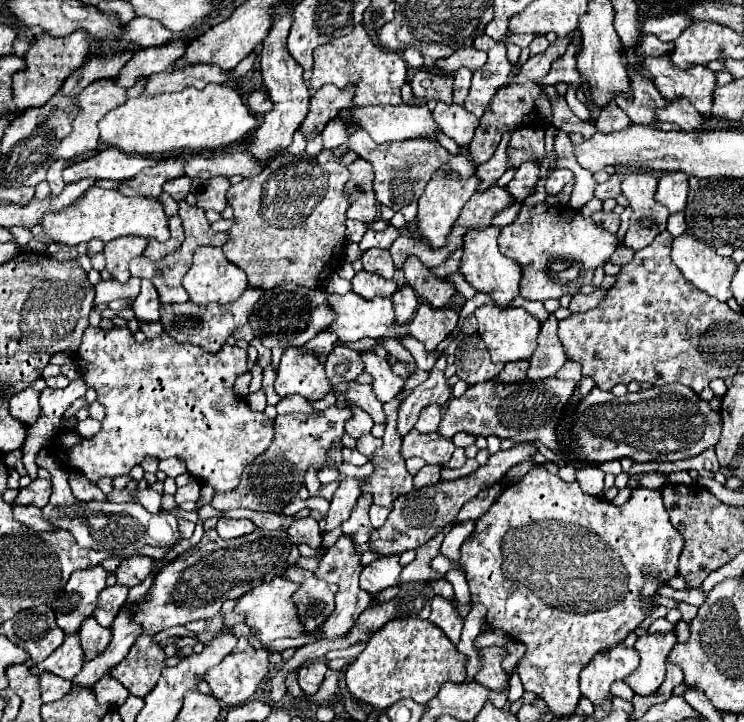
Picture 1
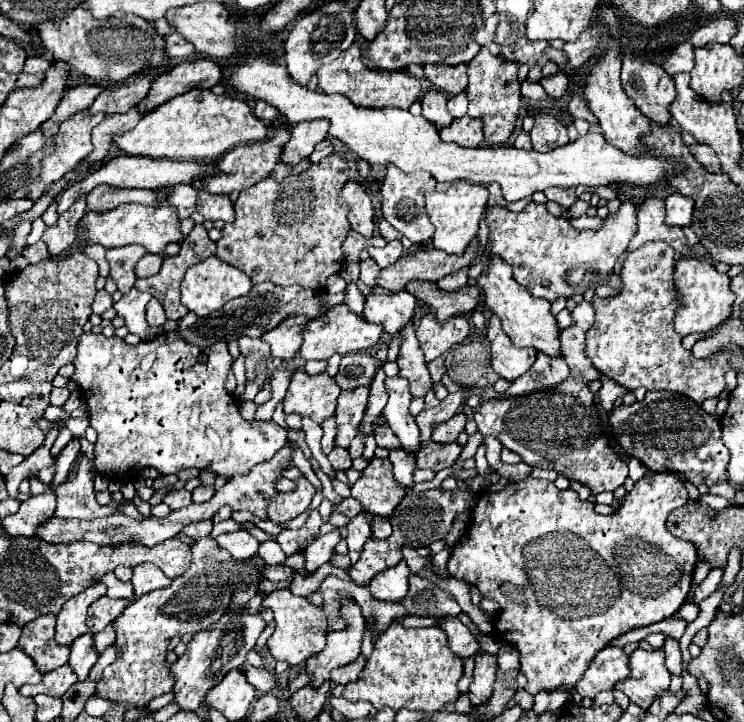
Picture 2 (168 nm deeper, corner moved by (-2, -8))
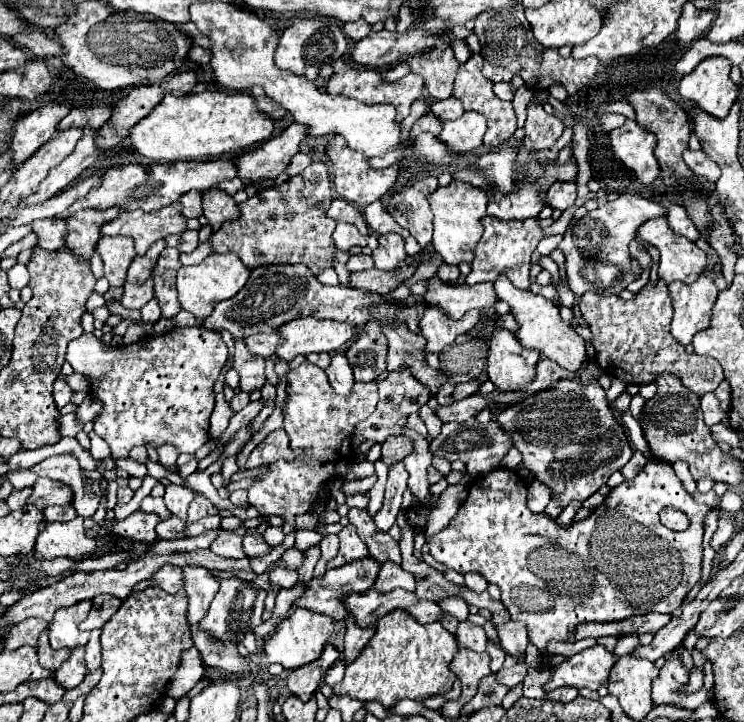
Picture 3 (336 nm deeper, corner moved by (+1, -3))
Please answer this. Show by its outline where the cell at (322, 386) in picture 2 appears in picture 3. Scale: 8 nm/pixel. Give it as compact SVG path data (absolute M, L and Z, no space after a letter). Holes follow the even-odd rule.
M301 363L295 369L289 369L287 373L287 399L283 405L283 429L289 435L289 447L291 449L303 449L303 453L299 457L295 457L293 461L285 461L279 459L271 465L267 465L267 473L259 475L257 481L247 489L249 491L249 505L255 507L259 511L259 515L279 515L283 517L283 531L285 535L289 535L295 529L295 517L309 513L313 501L319 497L319 487L325 483L331 483L333 479L345 479L347 475L347 467L355 461L353 449L351 449L351 435L353 429L359 421L367 419L377 405L377 383L355 383L353 391L349 397L341 397L337 395L329 381L327 375L321 367L313 365L313 363Z

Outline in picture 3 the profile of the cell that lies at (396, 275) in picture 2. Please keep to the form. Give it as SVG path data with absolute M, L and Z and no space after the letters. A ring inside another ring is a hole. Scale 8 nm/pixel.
M399 267L395 271L381 271L381 269L369 269L369 271L353 271L349 275L349 287L353 289L369 289L379 295L395 291L401 281L409 279L415 273L415 267Z

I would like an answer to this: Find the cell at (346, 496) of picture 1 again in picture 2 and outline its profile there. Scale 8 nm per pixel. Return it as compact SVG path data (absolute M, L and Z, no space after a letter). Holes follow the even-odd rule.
M336 528L330 534L318 536L314 542L310 542L304 550L304 558L306 558L306 570L314 572L318 570L322 564L326 564L332 554L334 554L334 546L340 542L340 528Z

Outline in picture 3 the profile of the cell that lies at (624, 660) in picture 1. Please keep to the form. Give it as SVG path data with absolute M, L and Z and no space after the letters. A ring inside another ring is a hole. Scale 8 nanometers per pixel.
M595 645L589 647L563 663L555 665L551 669L551 677L545 683L545 689L551 691L555 687L587 687L587 689L599 689L601 685L607 685L609 671L615 663L615 655L609 653L605 647Z

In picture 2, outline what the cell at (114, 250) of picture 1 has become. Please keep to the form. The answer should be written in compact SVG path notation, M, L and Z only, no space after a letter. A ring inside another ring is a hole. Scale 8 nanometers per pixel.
M122 246L122 248L106 250L106 260L110 264L110 276L114 278L122 294L128 294L130 288L134 286L136 282L134 268L144 254L146 250L142 246Z

